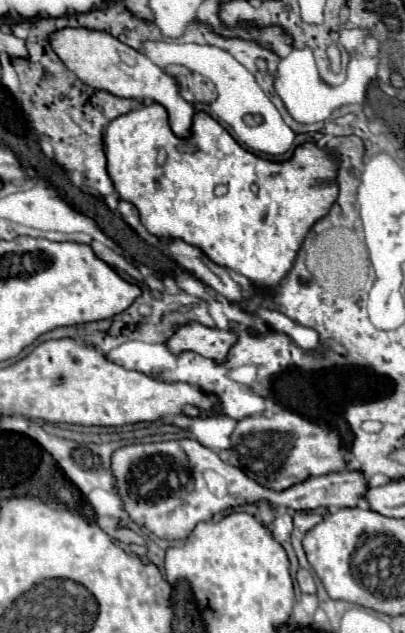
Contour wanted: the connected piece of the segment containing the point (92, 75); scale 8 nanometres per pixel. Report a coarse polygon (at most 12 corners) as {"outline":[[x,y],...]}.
{"outline":[[100,30],[52,32],[52,50],[88,86],[152,98],[188,136],[194,106],[176,80]]}

